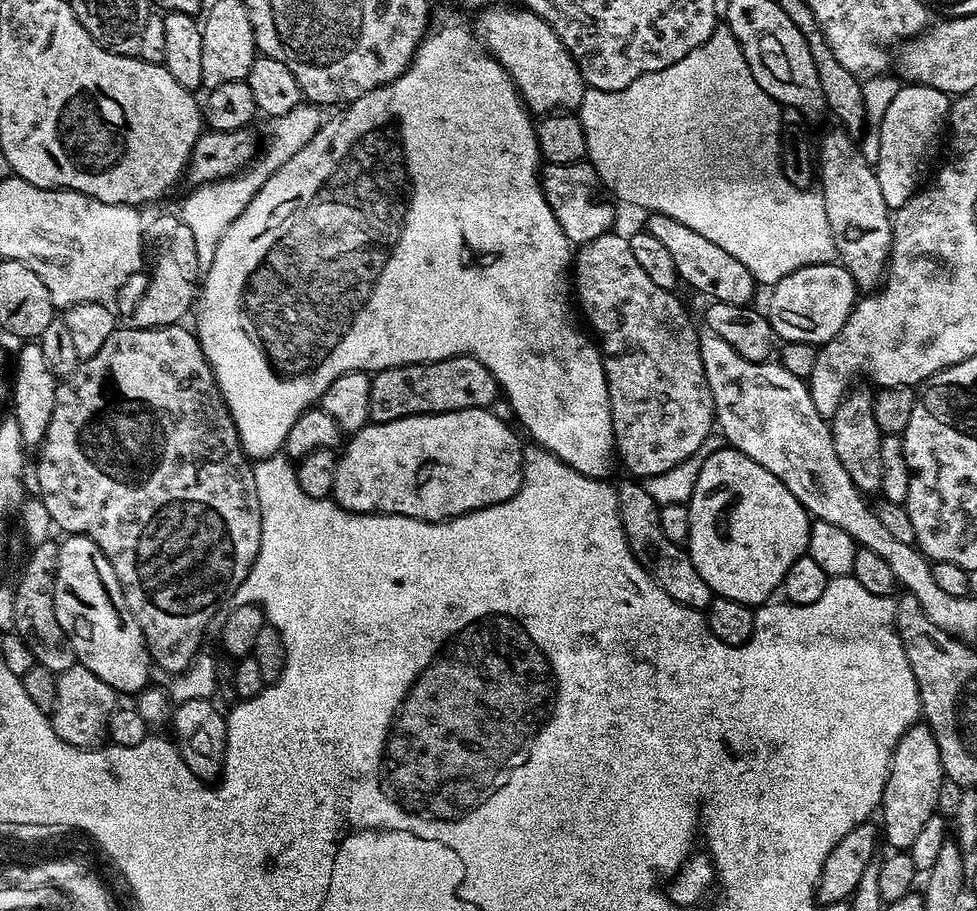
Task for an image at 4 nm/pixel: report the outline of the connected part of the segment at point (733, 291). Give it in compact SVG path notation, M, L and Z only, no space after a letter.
M654 212L647 219L647 232L654 234L654 238L658 238L662 246L666 246L674 262L674 270L678 270L683 283L686 282L694 291L709 296L707 299L712 302L753 303L752 295L758 291L756 279L752 277L750 270L746 270L746 266L742 266L742 262L738 262L738 258L734 258L734 254L726 254L722 246L710 242L710 238L702 238L702 234L690 230L690 226L682 226L682 222L674 222L674 218L666 214Z

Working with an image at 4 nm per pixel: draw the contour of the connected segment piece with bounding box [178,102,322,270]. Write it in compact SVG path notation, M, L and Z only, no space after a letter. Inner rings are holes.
M302 102L297 108L290 110L290 114L271 117L267 123L268 136L272 141L265 148L263 145L262 151L249 167L235 176L228 176L225 180L216 180L213 184L201 184L185 198L184 205L178 209L178 215L194 233L194 246L201 270L207 270L212 265L214 250L218 250L218 242L222 234L226 234L234 218L238 218L238 214L246 210L246 206L254 198L254 194L258 194L260 187L268 181L270 174L274 174L286 162L290 162L290 158L294 158L294 154L298 154L298 150L302 150L302 146L306 146L310 138L314 138L322 123L320 112L321 109L317 105Z

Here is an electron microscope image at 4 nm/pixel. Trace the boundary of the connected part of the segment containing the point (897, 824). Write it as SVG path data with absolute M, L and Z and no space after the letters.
M917 722L902 734L888 767L882 801L882 836L883 839L884 836L888 839L889 849L911 849L914 838L918 830L922 830L926 818L937 815L936 803L940 800L940 787L943 784L946 784L946 777L938 742L934 742L934 734L928 729L927 724Z

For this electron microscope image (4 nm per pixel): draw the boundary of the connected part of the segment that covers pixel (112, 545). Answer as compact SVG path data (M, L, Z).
M183 323L161 328L116 327L94 358L82 360L74 374L63 377L57 383L54 414L50 414L50 426L38 449L40 461L36 464L36 484L40 487L38 497L45 504L53 525L57 529L60 527L64 534L89 536L100 547L102 554L106 554L110 566L114 566L114 574L118 574L122 598L126 598L126 606L130 606L130 614L134 614L134 622L138 622L142 630L153 665L169 674L187 670L201 651L200 643L204 640L208 623L228 599L231 601L235 597L238 586L242 586L246 574L250 574L258 558L262 538L262 514L258 506L258 490L254 486L254 467L240 447L240 435L236 433L232 416L220 396L199 338L191 327L184 327Z

